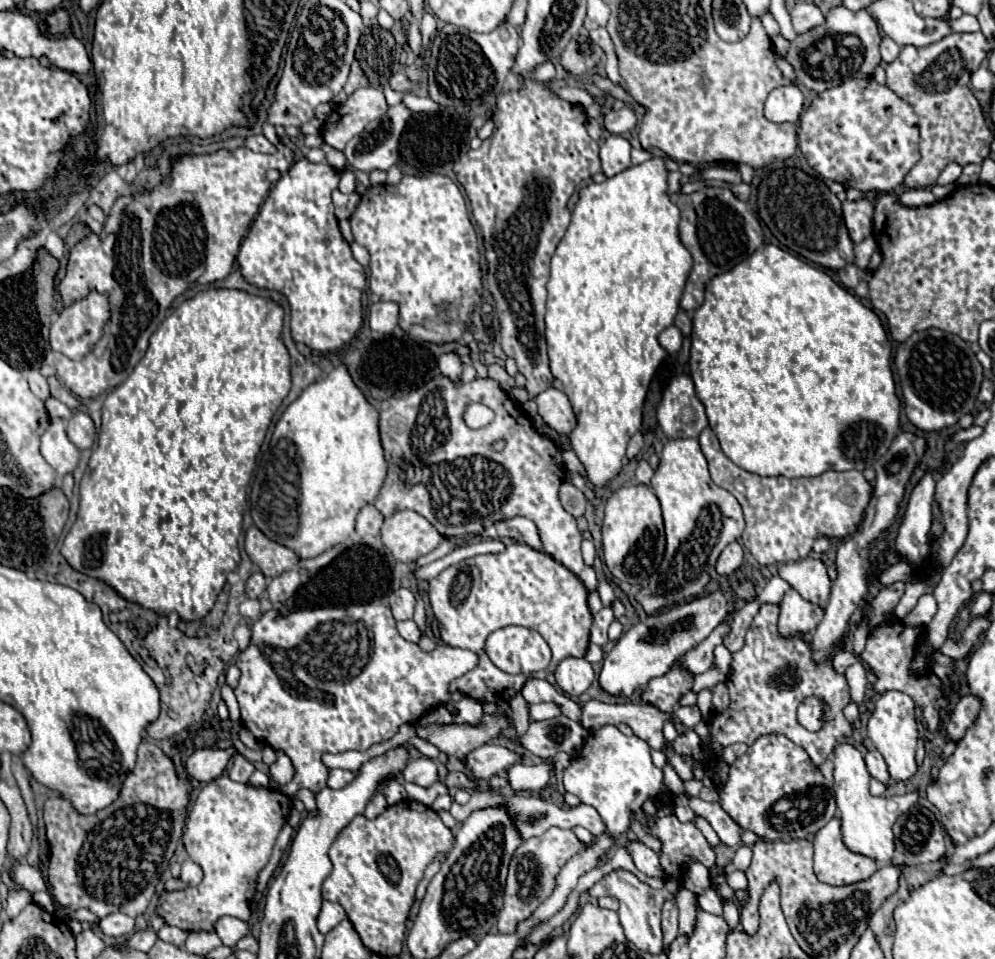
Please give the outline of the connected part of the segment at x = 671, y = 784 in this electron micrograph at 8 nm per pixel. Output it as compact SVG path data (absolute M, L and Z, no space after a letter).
M670 765L664 767L664 785L666 785L674 795L678 795L678 793L684 793L684 795L686 795L682 779L676 775L676 771L674 771Z

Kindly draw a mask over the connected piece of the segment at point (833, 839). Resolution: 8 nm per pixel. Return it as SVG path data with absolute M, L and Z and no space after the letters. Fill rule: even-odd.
M834 817L830 819L814 837L814 873L822 883L828 885L844 885L844 883L856 883L860 879L868 879L868 875L872 875L872 871L876 871L876 861L866 857L866 855L858 855L852 853L844 841L842 841L842 831L840 831L840 819Z

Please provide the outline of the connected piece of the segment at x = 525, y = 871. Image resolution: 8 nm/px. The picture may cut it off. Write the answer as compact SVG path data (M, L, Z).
M550 827L544 835L526 839L514 853L510 861L506 891L504 891L504 907L498 915L498 931L500 933L516 933L518 923L532 917L532 913L548 899L556 887L556 875L560 869L582 849L582 843L570 829Z

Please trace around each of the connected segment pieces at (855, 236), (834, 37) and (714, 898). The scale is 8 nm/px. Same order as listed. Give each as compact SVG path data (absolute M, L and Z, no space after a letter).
M868 199L862 201L844 201L844 221L850 231L850 237L854 243L860 243L862 239L872 235L874 229L874 205Z
M844 5L826 15L826 23L798 35L786 55L788 63L796 69L796 81L820 93L828 87L840 85L850 77L870 77L880 65L880 29L868 11L850 11Z
M706 889L706 891L698 897L698 905L700 905L704 911L712 913L712 915L722 915L722 901L720 901L720 897L714 893L714 889Z

